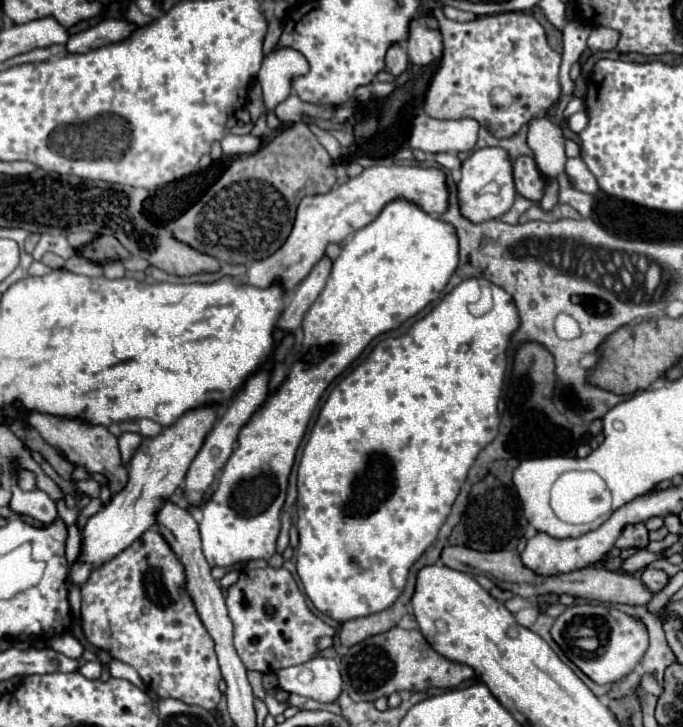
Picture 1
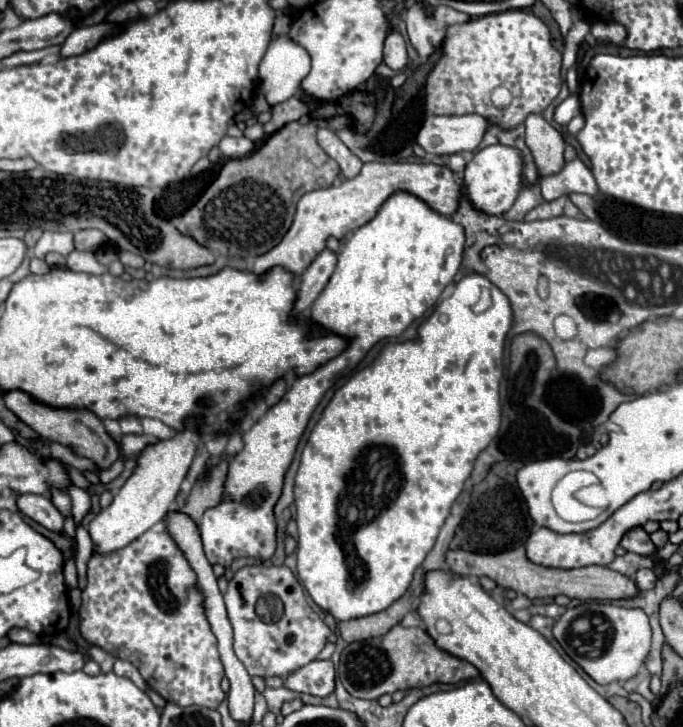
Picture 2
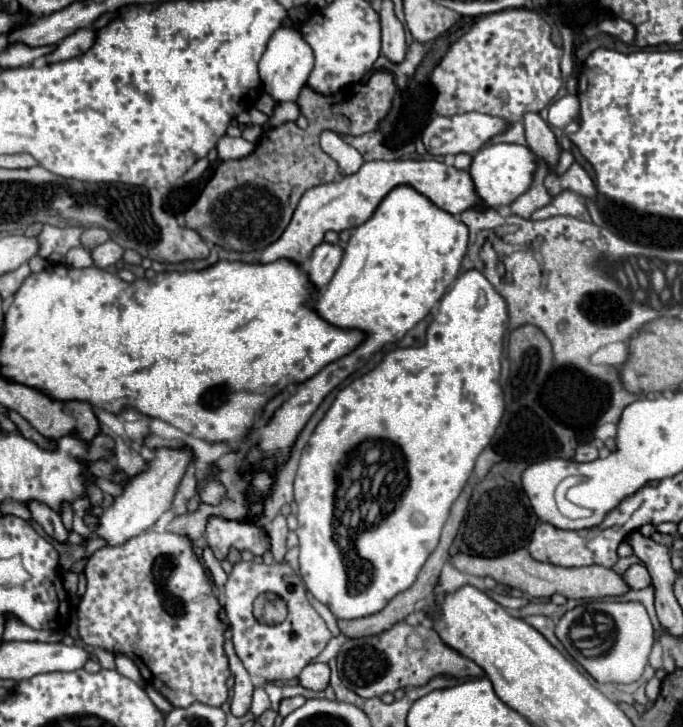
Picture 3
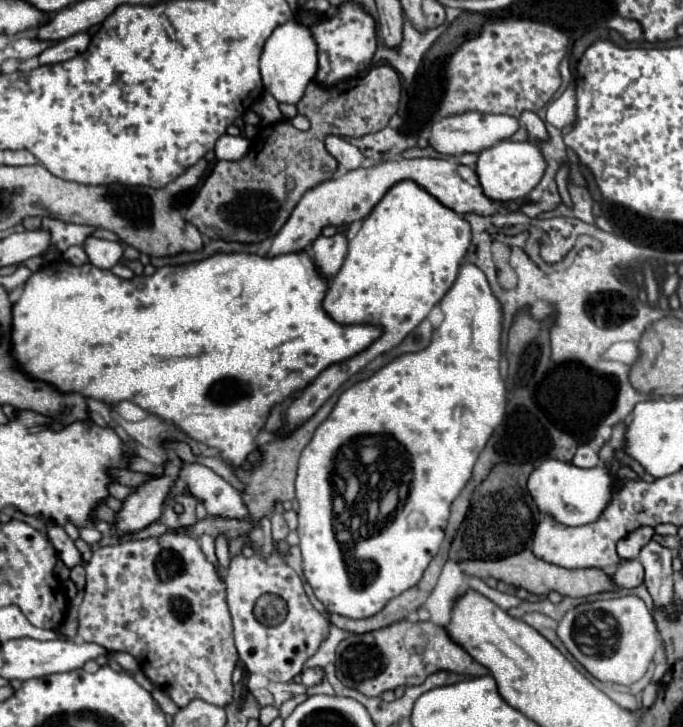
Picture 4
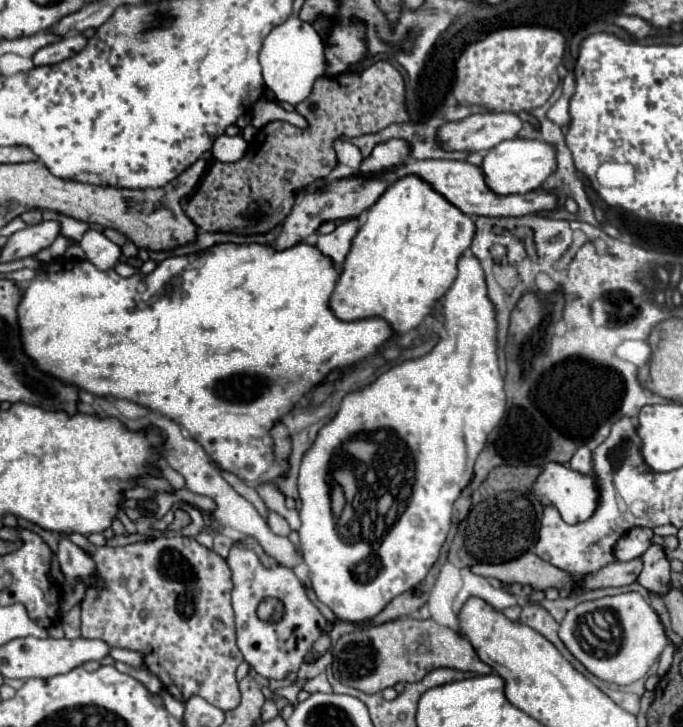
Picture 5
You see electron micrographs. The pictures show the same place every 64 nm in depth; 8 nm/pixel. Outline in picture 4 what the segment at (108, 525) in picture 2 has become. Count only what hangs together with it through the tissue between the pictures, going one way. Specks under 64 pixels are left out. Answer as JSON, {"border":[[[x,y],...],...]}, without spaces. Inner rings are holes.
{"border":[[[180,458],[166,462],[164,476],[142,484],[132,496],[128,496],[124,500],[124,508],[116,514],[116,526],[112,528],[122,532],[136,532],[156,522],[162,514],[164,498],[178,478],[180,462]]]}

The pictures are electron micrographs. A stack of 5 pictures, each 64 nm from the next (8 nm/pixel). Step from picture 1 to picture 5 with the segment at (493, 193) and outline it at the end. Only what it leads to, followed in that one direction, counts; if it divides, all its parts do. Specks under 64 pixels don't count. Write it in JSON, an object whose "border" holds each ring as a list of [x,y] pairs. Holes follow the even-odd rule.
{"border":[[[512,138],[500,142],[484,156],[482,170],[486,174],[488,186],[500,194],[520,194],[540,188],[540,184],[556,172],[556,148],[544,140],[526,140],[526,138]]]}

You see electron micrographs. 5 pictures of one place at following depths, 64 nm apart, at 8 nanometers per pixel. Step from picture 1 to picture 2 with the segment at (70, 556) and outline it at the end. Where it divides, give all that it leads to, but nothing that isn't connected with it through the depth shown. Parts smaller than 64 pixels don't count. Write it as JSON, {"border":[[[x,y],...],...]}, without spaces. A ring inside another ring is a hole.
{"border":[[[70,558],[64,566],[64,582],[66,586],[72,590],[76,588],[76,564],[74,564],[74,558]]]}

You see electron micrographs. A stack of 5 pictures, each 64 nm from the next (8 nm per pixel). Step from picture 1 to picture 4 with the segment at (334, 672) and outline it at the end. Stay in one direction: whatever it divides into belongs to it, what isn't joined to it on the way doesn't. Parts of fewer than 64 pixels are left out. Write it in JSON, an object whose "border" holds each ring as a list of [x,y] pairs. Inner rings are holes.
{"border":[[[312,668],[312,670],[304,670],[302,672],[302,684],[304,686],[312,686],[312,684],[318,684],[322,680],[324,672],[322,668]]]}

